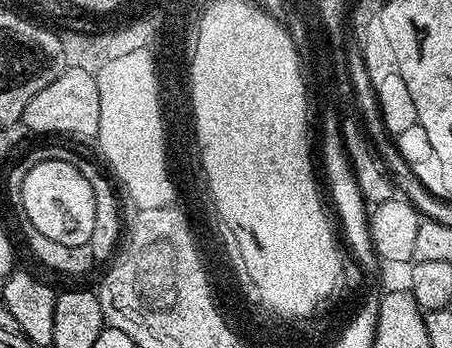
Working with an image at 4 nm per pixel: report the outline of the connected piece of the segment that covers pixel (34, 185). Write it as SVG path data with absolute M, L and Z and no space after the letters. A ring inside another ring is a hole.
M68 161L37 163L24 177L21 212L26 221L41 231L41 235L54 239L56 243L88 244L93 235L95 214L93 187L89 187L89 179L81 175L78 164Z

